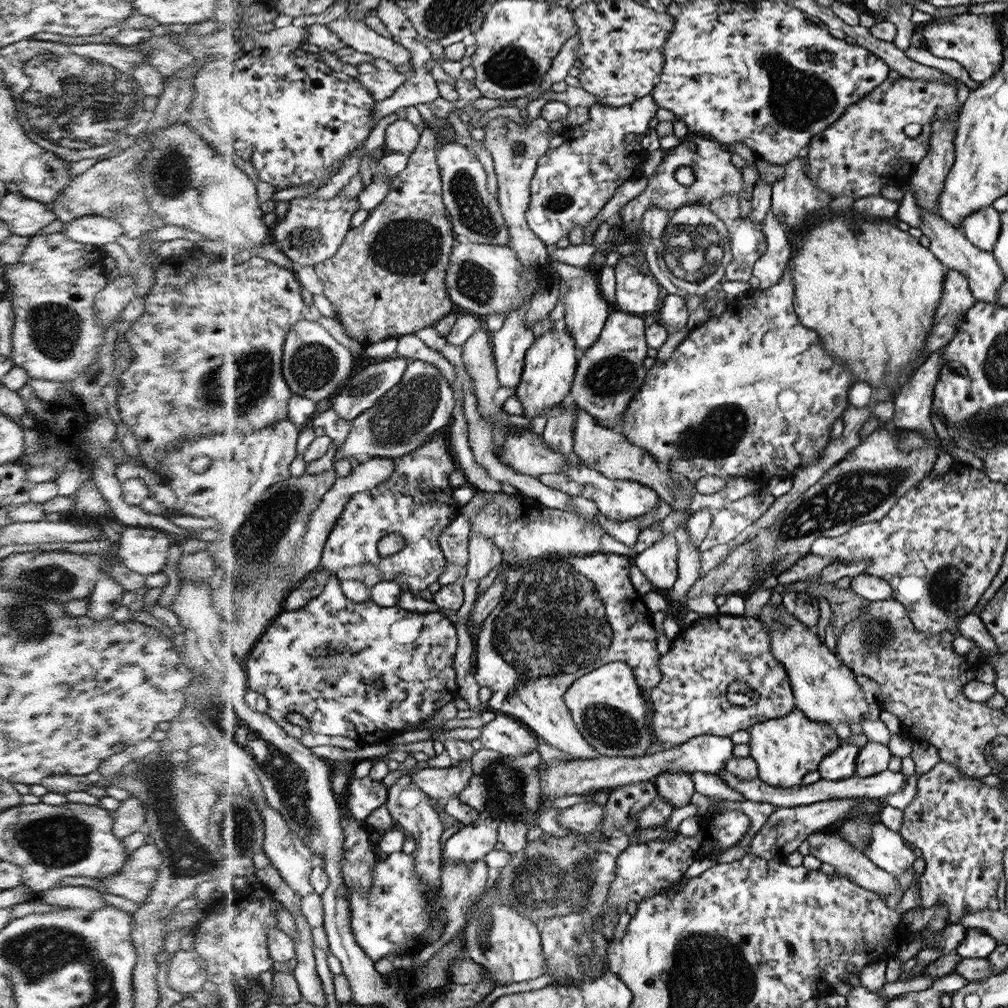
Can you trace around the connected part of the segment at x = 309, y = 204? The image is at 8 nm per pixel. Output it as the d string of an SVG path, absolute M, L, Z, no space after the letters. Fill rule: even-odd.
M341 191L328 201L322 201L312 194L295 198L288 203L290 209L273 227L272 237L297 268L316 267L321 262L335 257L342 250L348 233L354 228L355 214L361 210L359 195L355 199L348 199L341 195Z

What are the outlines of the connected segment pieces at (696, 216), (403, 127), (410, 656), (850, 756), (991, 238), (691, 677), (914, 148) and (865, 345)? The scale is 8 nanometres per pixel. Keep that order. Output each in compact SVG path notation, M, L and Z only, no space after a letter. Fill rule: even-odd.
M700 203L684 205L673 212L664 227L658 266L674 286L690 296L704 296L725 280L725 267L720 264L728 264L730 260L722 260L724 242L728 242L728 229L710 207Z
M398 119L387 127L386 149L390 153L401 153L412 157L420 145L422 133L410 120Z
M332 575L326 586L317 591L316 596L301 609L285 610L273 622L272 627L263 635L257 643L254 651L246 659L250 688L261 692L270 701L269 714L279 722L290 735L299 738L306 732L296 724L288 722L288 716L292 712L299 712L309 721L309 728L316 734L328 734L328 736L347 736L359 742L361 746L385 743L403 731L408 731L412 726L418 726L429 718L434 718L438 710L442 710L448 702L460 697L460 684L458 684L458 670L456 670L456 654L458 654L458 628L456 624L440 611L414 612L402 608L402 606L380 606L373 598L363 603L354 602L347 597L341 585L341 579Z
M846 741L832 754L823 758L818 773L824 780L844 780L856 775L856 757L860 747Z
M990 205L968 216L961 230L974 246L980 250L992 252L1001 233L1001 226L1002 214Z
M717 613L715 617L706 616L705 618L700 618L691 626L684 628L682 632L677 635L675 640L671 642L669 650L661 655L659 667L662 671L662 680L660 684L657 684L651 689L644 689L644 694L648 702L651 702L652 732L656 735L656 740L658 740L658 742L664 742L664 749L675 748L675 746L682 745L683 742L690 741L691 738L702 737L707 734L730 737L734 732L738 732L738 730L748 731L752 725L758 725L759 722L772 720L773 718L782 718L790 713L791 710L795 709L795 697L791 687L790 675L787 673L787 669L783 663L772 654L770 630L755 617L721 615ZM734 681L745 682L750 688L753 688L753 692L756 694L754 702L748 706L734 706L728 702L726 698L727 688L728 685L732 684Z
M901 77L897 82L884 82L883 85L880 85L878 89L874 89L868 96L864 97L862 100L855 102L854 105L848 107L846 113L843 114L834 124L828 126L826 130L823 130L822 133L815 134L811 139L810 145L806 148L808 150L808 162L807 162L807 174L810 174L810 177L818 183L818 187L822 192L827 192L831 194L833 198L838 198L838 196L853 196L855 199L864 198L865 196L876 196L882 190L883 184L886 186L903 186L905 187L906 182L910 181L910 178L913 176L914 170L919 165L919 162L923 160L924 157L927 157L928 150L931 149L931 125L938 120L947 120L953 112L958 113L956 110L960 110L960 90L952 88L952 85L942 82L942 80L912 80L906 77ZM906 124L920 124L922 130L916 138L909 138L904 133L904 126Z
M849 211L838 212L838 216L826 218L818 226L810 228L800 238L800 242L794 243L792 249L793 255L789 261L789 266L795 287L794 305L803 325L812 330L820 330L820 338L824 338L824 346L828 346L828 354L836 354L836 358L840 358L840 362L844 362L844 366L848 366L848 370L852 370L851 373L855 374L857 382L866 382L873 391L881 386L904 386L913 374L912 371L909 371L909 368L925 352L927 338L931 336L934 315L939 308L940 301L943 300L942 290L946 289L944 270L942 270L944 266L939 261L939 257L931 249L920 246L918 238L910 236L908 231L898 230L896 226L892 226L892 224L888 224L881 219L871 219L870 222L866 222L860 216L852 216Z

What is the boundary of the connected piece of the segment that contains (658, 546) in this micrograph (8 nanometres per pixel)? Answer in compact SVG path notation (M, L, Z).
M671 533L654 541L650 548L638 554L635 566L646 576L654 587L665 590L666 594L675 586L679 576L679 543Z

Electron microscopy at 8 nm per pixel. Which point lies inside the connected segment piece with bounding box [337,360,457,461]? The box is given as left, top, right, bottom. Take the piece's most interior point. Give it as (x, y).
(411, 415)

